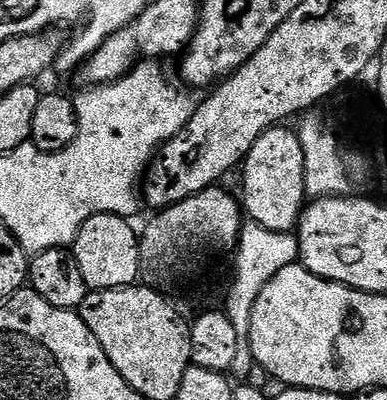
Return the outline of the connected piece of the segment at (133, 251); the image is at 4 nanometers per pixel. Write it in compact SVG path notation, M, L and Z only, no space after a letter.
M102 213L85 219L81 231L77 231L73 252L77 259L77 267L81 267L81 275L85 279L88 290L125 289L140 280L139 243L141 237L131 224L132 222L126 217Z

